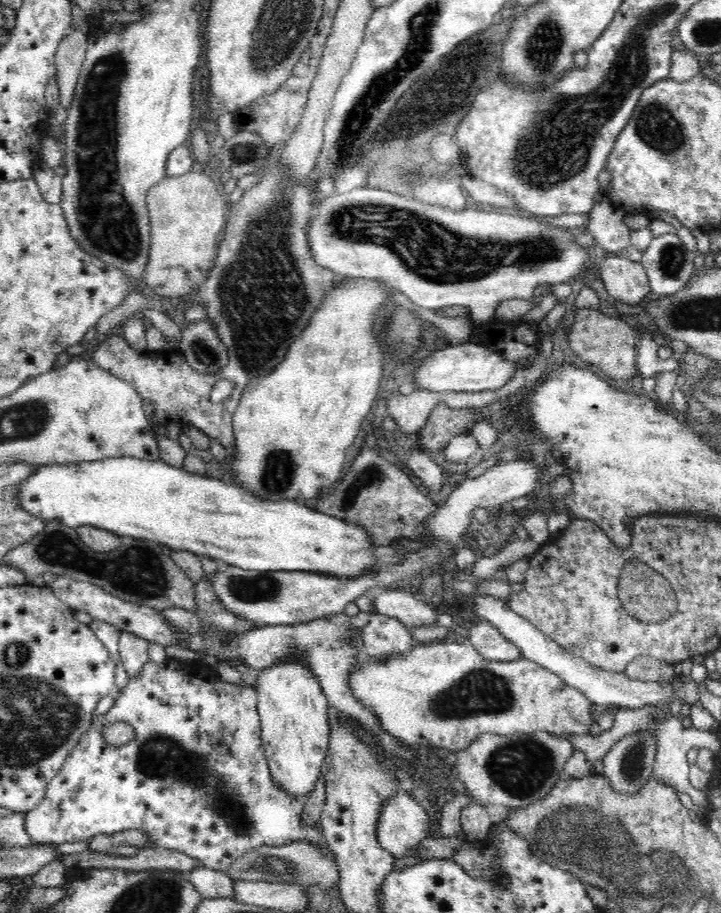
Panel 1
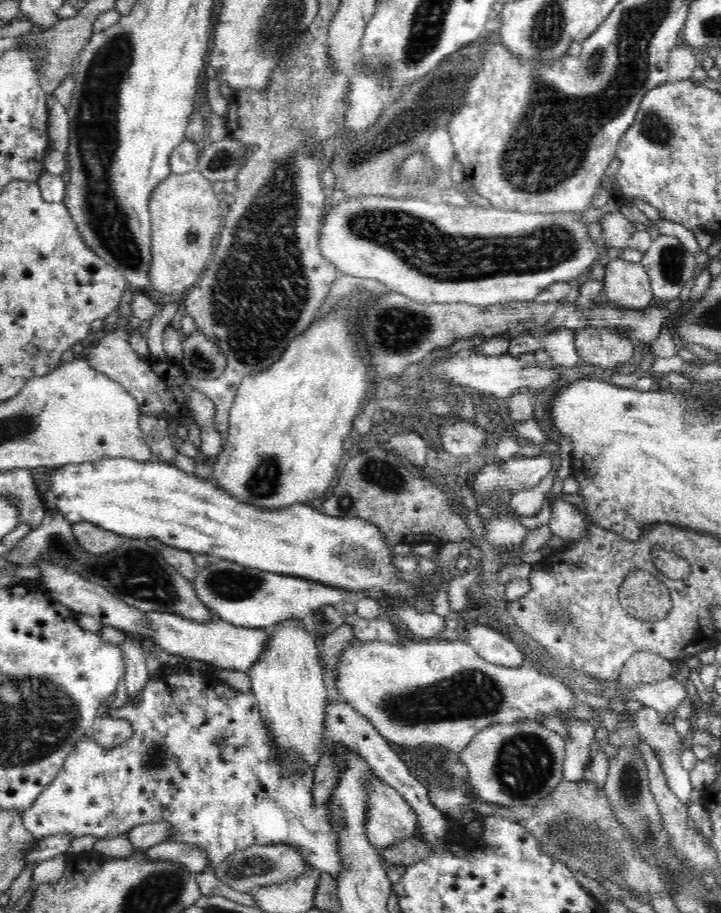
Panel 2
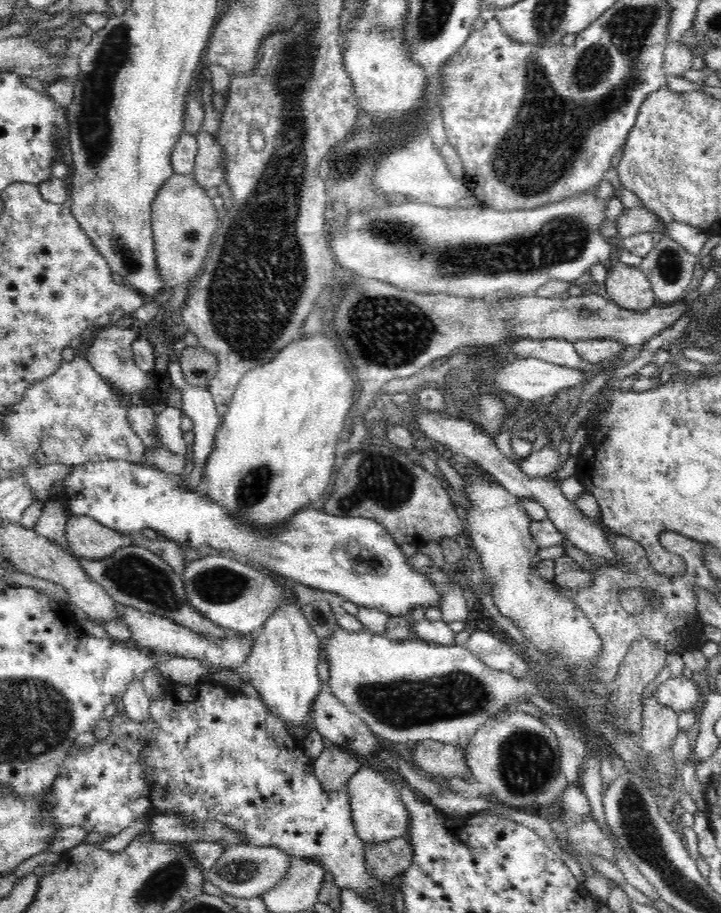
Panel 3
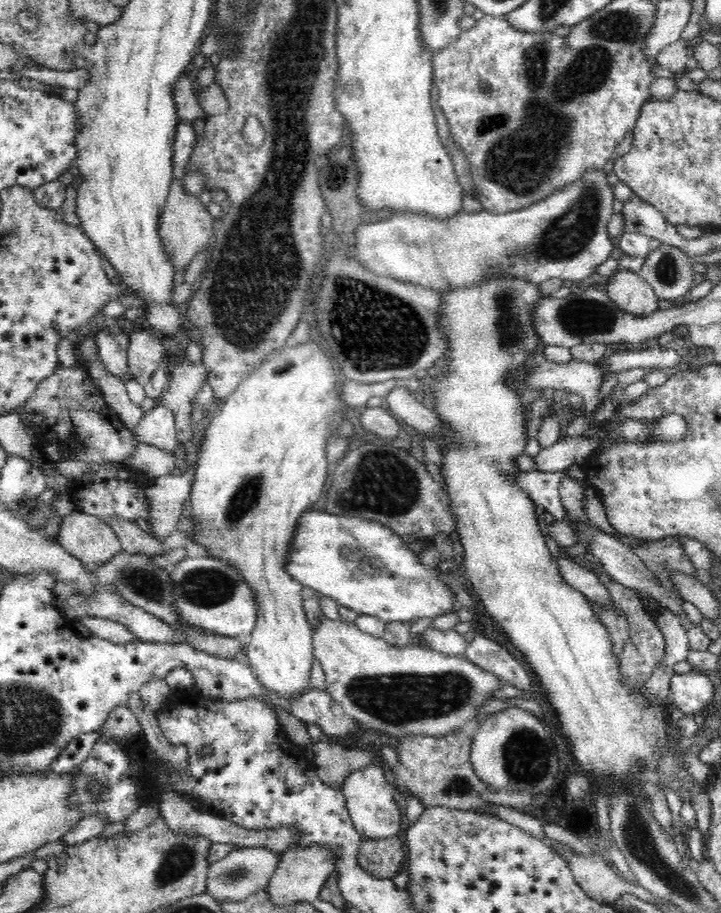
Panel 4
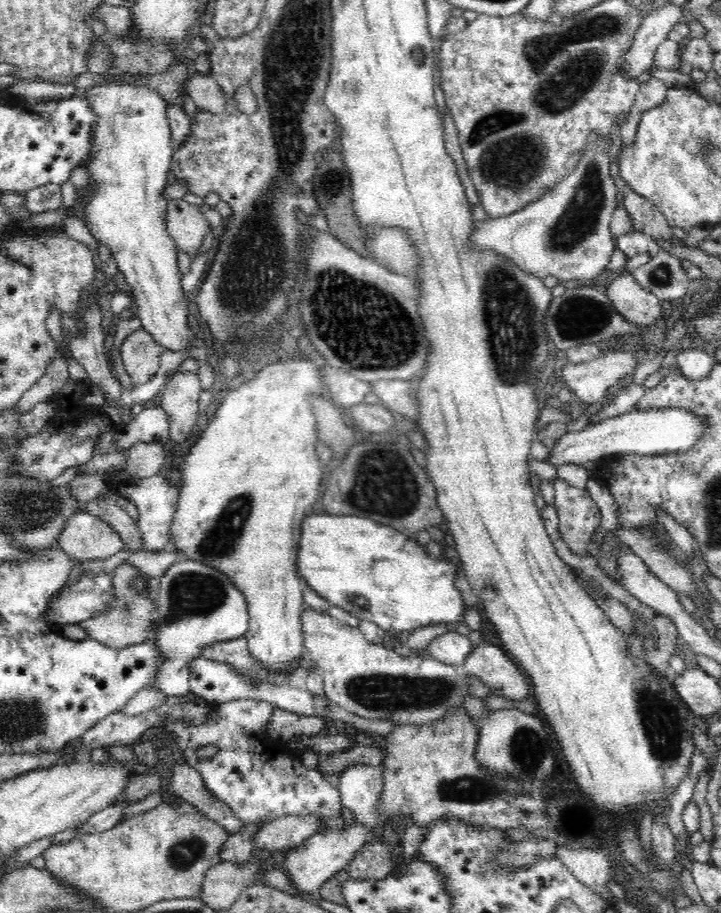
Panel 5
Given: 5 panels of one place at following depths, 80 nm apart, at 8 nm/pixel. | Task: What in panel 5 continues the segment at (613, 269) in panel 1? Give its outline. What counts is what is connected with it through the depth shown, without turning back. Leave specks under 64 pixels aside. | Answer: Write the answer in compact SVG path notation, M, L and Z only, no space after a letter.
M633 274L614 278L604 292L625 320L640 327L656 324L668 310L654 293L638 284Z

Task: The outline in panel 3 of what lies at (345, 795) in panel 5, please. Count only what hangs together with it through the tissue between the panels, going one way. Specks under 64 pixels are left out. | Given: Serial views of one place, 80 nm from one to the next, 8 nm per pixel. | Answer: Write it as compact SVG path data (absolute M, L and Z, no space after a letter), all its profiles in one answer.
M369 765L361 766L349 779L352 820L365 845L376 845L394 838L402 838L410 828L410 815L398 790L384 779L379 769Z

